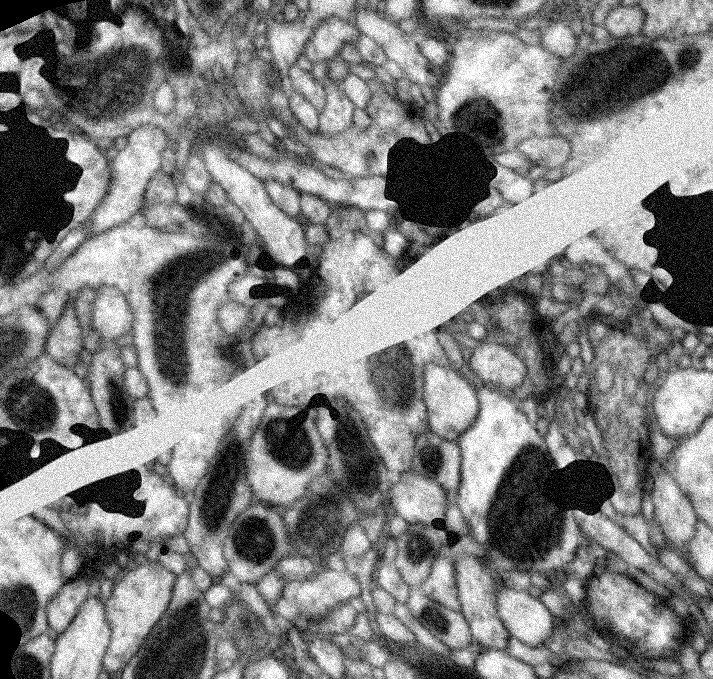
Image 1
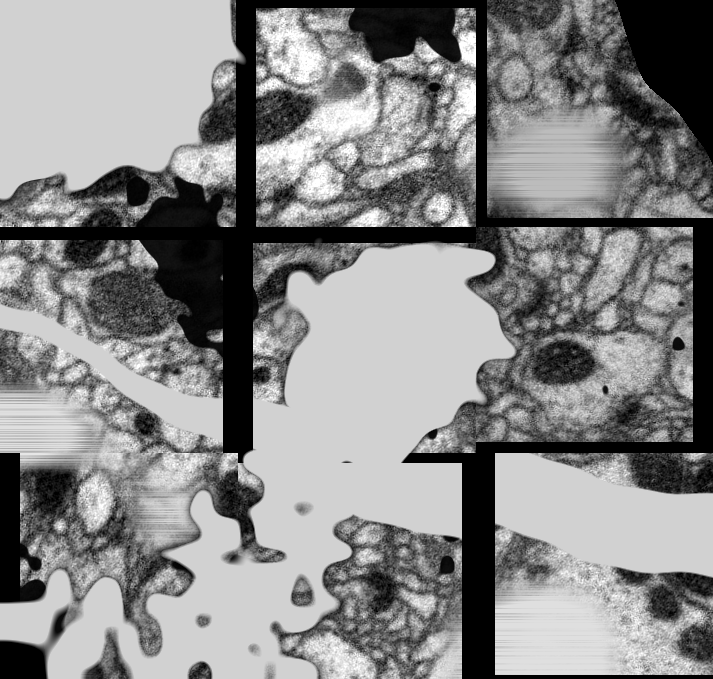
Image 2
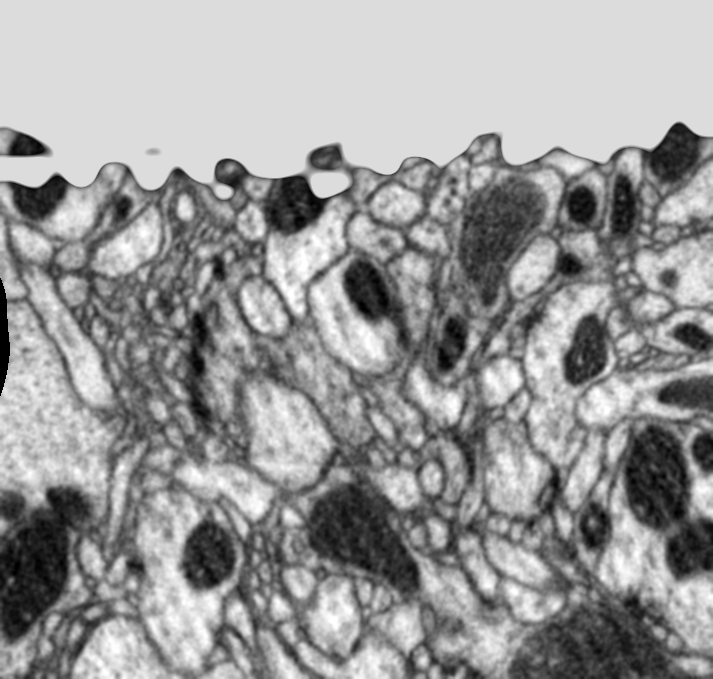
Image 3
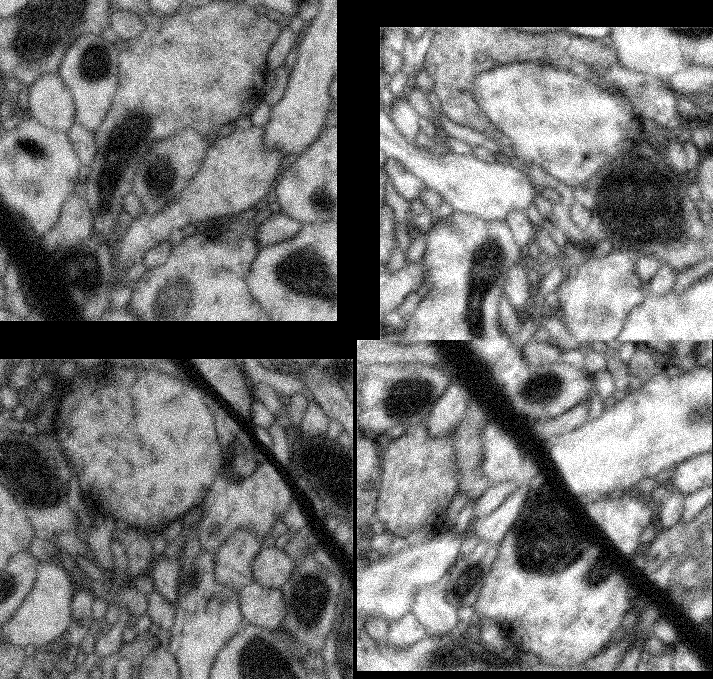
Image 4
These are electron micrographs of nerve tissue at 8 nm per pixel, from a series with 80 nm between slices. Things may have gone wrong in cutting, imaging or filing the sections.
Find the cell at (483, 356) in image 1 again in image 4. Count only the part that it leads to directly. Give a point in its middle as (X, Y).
(160, 677)

